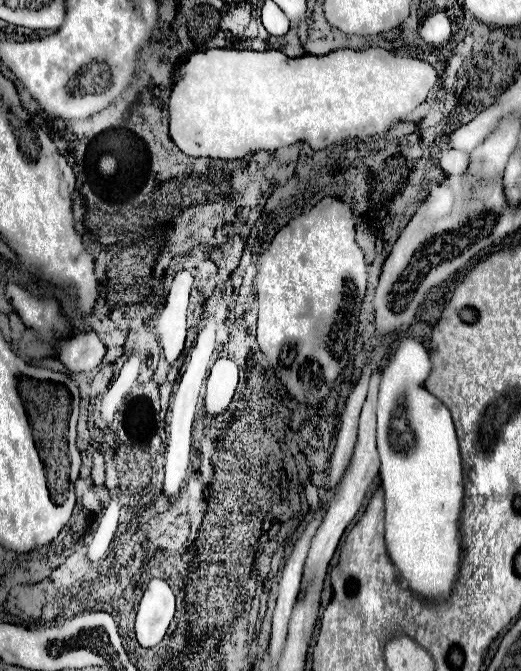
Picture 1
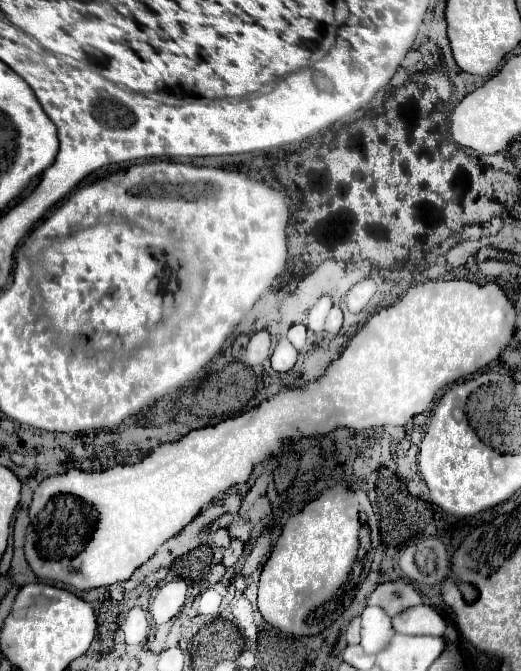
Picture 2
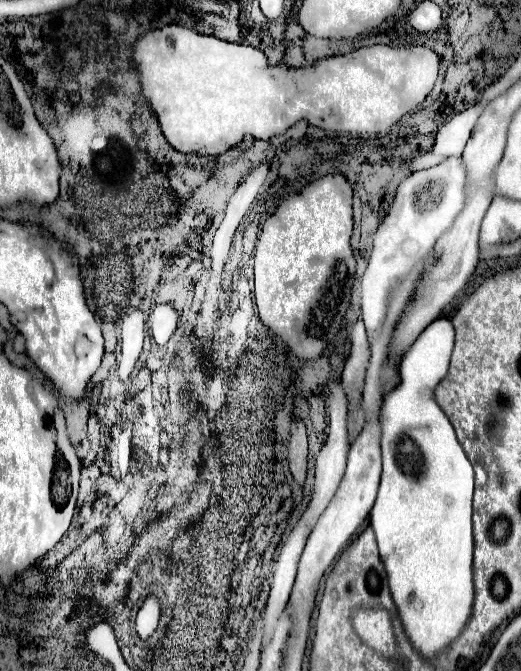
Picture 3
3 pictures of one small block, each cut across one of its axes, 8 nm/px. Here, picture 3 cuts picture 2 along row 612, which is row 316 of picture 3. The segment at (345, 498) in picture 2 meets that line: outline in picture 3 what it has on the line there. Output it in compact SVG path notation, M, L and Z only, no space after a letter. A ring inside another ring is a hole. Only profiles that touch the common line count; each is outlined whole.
M326 174L310 180L302 192L290 194L280 202L276 212L264 222L254 248L256 304L264 326L278 334L290 352L302 360L318 358L334 334L342 328L342 318L350 302L352 276L356 260L350 248L352 234L352 186L342 174Z

